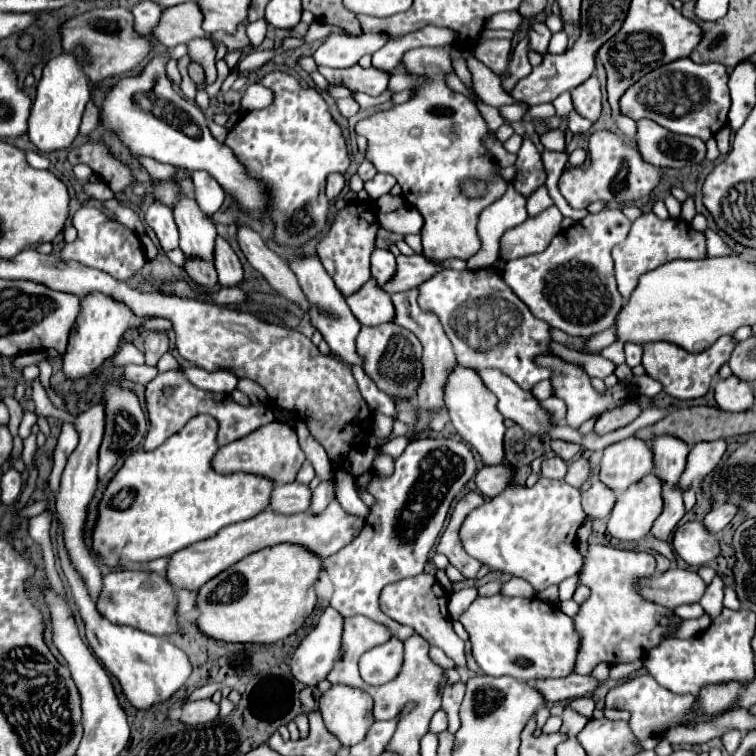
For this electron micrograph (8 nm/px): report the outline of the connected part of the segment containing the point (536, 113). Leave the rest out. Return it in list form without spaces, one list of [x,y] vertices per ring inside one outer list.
[[[536,105],[536,107],[530,107],[530,113],[526,113],[526,121],[532,121],[534,117],[540,117],[540,119],[548,119],[548,117],[554,117],[556,115],[556,109],[554,105]]]

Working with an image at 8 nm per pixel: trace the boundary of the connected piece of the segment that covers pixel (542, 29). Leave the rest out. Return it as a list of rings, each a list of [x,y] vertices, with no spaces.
[[[534,21],[534,23],[530,25],[530,29],[528,29],[530,49],[534,49],[534,51],[538,51],[538,53],[542,53],[542,55],[548,51],[548,41],[550,41],[550,37],[552,37],[550,29],[548,29],[544,23],[540,23],[540,21]]]

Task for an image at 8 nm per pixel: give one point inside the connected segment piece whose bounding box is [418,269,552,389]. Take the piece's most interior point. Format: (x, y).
(488, 325)

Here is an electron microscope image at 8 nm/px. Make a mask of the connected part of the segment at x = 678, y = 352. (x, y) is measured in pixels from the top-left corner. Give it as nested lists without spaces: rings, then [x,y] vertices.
[[[732,335],[728,337],[720,337],[710,349],[702,351],[702,353],[688,353],[678,345],[672,343],[644,343],[644,355],[642,355],[642,365],[646,369],[646,373],[652,379],[658,379],[664,385],[664,391],[674,397],[674,399],[698,399],[704,397],[708,393],[708,387],[712,383],[712,379],[718,375],[718,369],[730,359],[732,349],[736,347],[736,339],[732,339]]]

